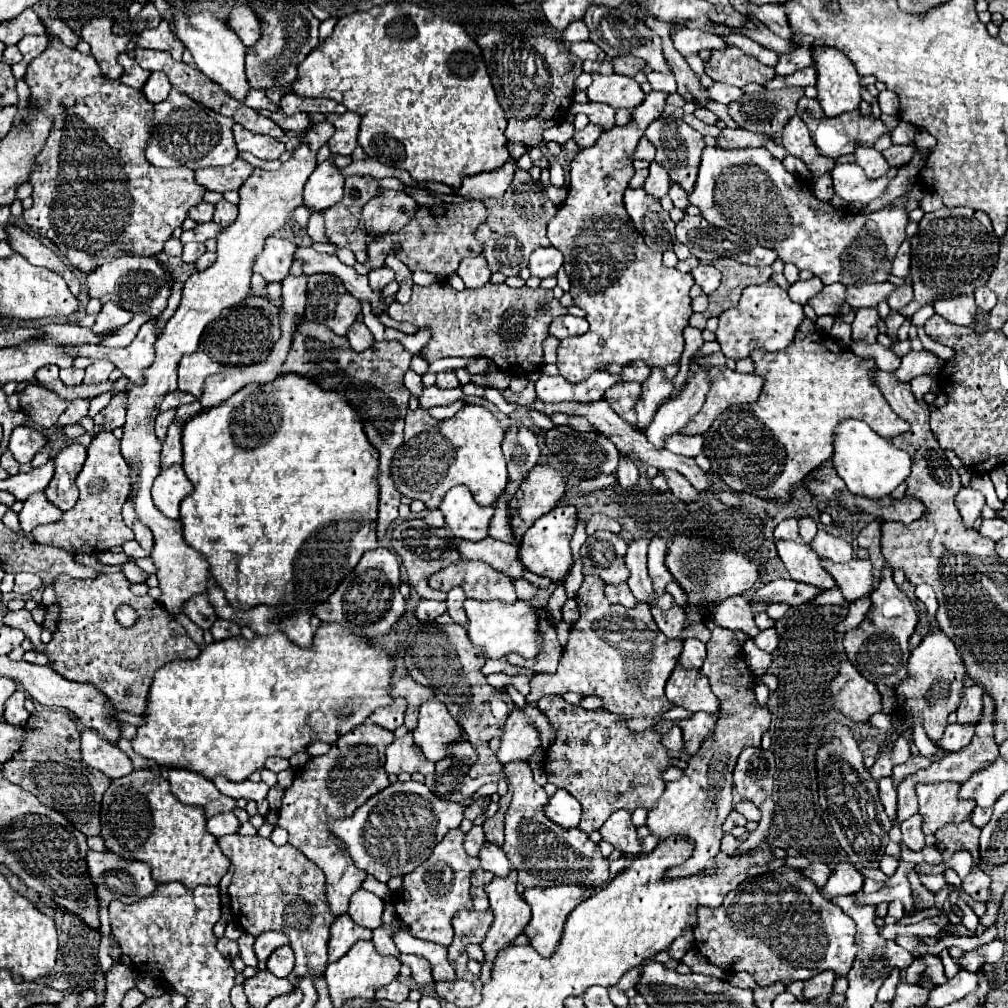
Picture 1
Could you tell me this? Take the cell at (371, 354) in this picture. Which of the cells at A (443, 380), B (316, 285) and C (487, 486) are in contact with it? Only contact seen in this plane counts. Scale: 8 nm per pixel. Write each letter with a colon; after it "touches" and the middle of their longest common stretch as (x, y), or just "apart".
A: apart
B: touches (324, 325)
C: touches (394, 456)

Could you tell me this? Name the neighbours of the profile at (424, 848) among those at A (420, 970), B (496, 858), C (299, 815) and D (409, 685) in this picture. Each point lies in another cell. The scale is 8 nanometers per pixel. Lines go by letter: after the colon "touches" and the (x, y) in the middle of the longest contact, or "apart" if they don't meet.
A: apart
B: apart
C: touches (345, 817)
D: apart

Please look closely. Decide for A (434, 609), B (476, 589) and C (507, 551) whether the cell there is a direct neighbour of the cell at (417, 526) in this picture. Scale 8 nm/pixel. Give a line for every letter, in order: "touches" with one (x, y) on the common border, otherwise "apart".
A: touches (432, 599)
B: touches (437, 571)
C: touches (457, 548)

